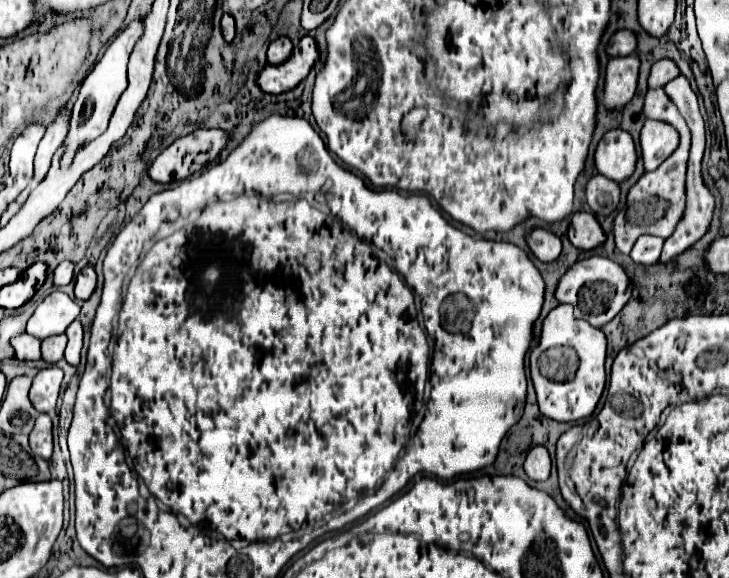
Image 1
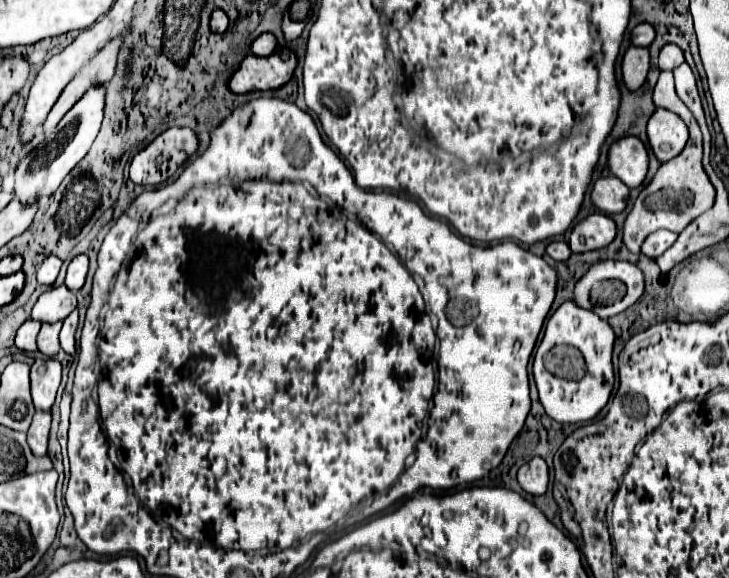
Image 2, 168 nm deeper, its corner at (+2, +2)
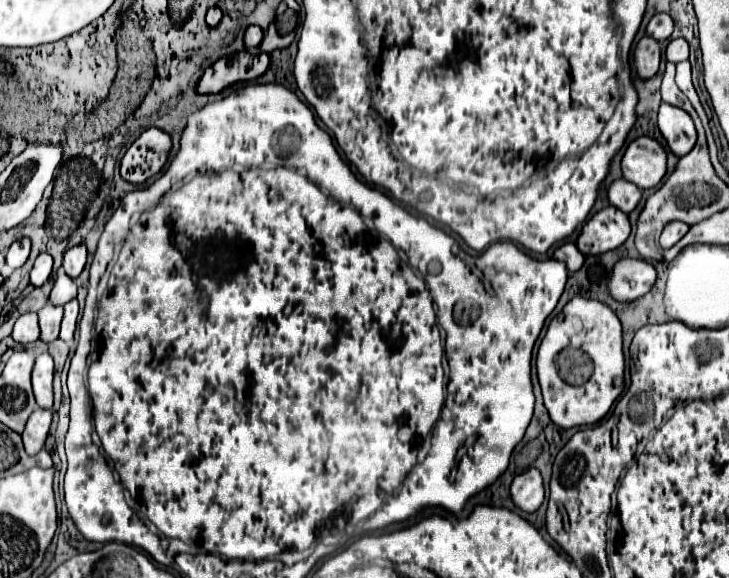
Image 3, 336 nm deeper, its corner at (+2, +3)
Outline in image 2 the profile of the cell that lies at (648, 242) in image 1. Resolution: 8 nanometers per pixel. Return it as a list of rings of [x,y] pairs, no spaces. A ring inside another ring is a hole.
[[[656,231],[656,233],[648,235],[648,239],[644,241],[644,245],[642,245],[642,253],[644,253],[646,257],[656,259],[656,257],[662,255],[668,247],[674,245],[676,237],[678,237],[678,235],[672,233],[672,231]]]

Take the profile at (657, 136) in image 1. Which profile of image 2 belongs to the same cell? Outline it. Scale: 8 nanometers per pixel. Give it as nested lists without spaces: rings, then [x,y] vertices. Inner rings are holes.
[[[656,109],[648,121],[648,139],[656,157],[666,163],[682,153],[688,141],[688,127],[676,113]]]

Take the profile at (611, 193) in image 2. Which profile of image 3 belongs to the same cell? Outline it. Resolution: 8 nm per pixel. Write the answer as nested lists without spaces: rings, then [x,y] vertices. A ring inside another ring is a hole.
[[[624,178],[614,180],[608,188],[610,204],[626,214],[630,214],[636,208],[636,204],[640,202],[640,196],[642,196],[642,192],[638,190],[638,186],[634,186],[632,182],[628,182]]]

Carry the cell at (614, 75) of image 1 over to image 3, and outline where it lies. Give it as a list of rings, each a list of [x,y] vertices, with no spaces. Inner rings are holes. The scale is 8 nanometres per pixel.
[[[650,36],[640,38],[634,50],[634,66],[638,78],[642,80],[652,78],[658,72],[658,64],[660,64],[660,44],[654,42]]]

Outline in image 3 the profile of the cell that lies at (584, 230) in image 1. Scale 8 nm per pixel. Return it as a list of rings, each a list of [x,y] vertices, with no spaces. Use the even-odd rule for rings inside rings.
[[[608,206],[596,212],[582,228],[576,246],[582,254],[604,254],[618,248],[630,236],[630,222],[624,212]]]

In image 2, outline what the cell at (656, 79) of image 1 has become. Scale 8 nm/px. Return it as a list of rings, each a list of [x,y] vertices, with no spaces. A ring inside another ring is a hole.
[[[668,43],[668,45],[662,47],[660,61],[658,61],[660,71],[672,71],[672,69],[676,69],[682,63],[684,63],[684,53],[682,53],[682,49],[678,45]]]

